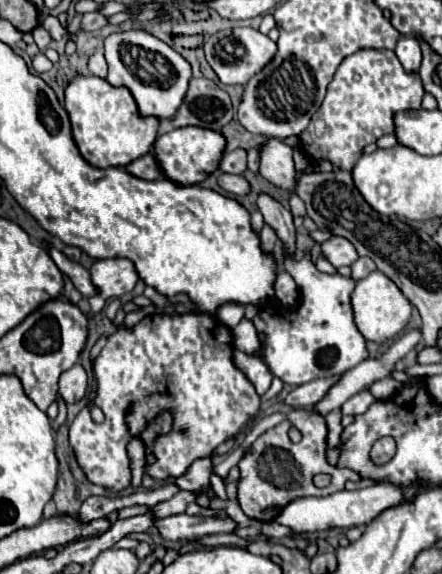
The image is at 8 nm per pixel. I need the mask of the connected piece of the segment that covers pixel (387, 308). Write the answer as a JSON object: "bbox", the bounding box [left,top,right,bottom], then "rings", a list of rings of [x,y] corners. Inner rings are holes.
{"bbox":[352,272,412,342],"rings":[[[372,272],[368,278],[358,280],[356,288],[352,292],[352,308],[354,308],[354,322],[362,336],[372,342],[386,342],[392,340],[408,328],[412,320],[412,304],[410,300],[400,292],[400,288],[388,280],[382,272]]]}

